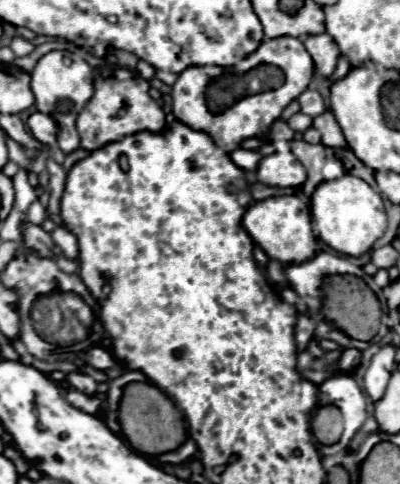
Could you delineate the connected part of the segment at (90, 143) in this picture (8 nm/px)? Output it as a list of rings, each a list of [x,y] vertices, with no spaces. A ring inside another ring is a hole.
[[[115,67],[109,75],[101,71],[95,77],[93,99],[89,99],[77,117],[80,148],[92,152],[105,147],[107,143],[123,139],[125,135],[135,135],[137,131],[161,131],[165,127],[165,111],[149,95],[149,89],[149,81],[129,69]]]

